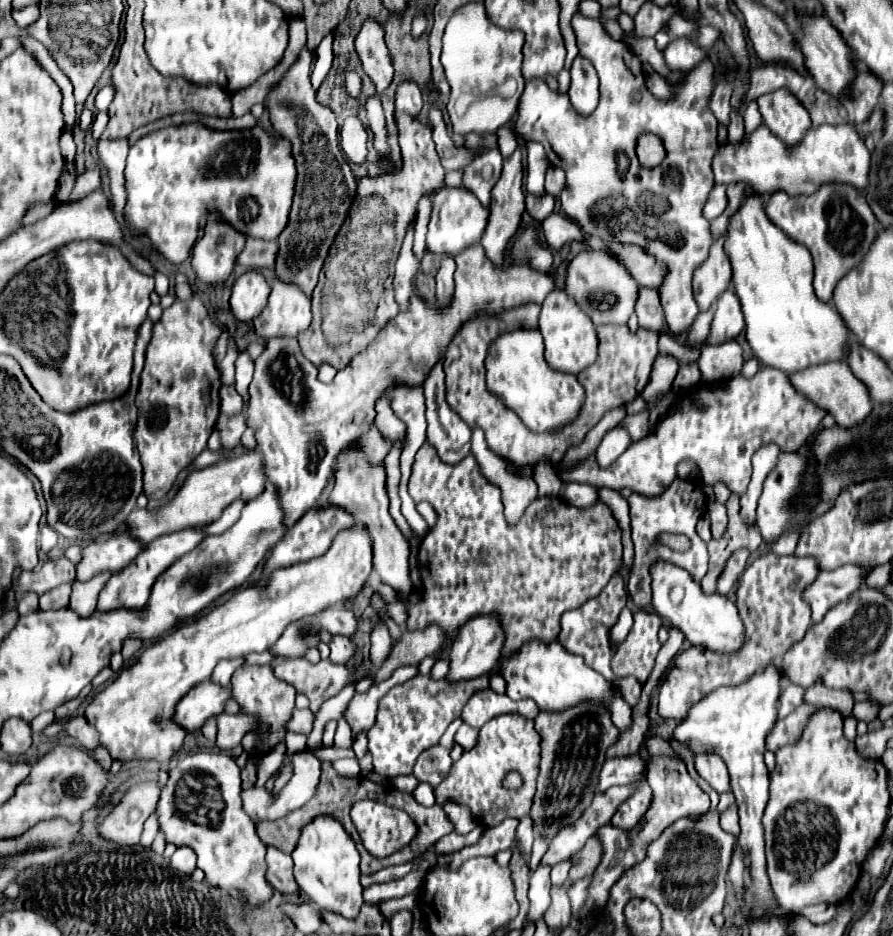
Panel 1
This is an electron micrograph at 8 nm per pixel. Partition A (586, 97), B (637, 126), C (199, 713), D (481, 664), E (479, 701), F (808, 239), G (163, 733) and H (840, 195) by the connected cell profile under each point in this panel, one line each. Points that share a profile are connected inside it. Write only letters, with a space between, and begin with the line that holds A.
A
B
C
D
E
F H
G

